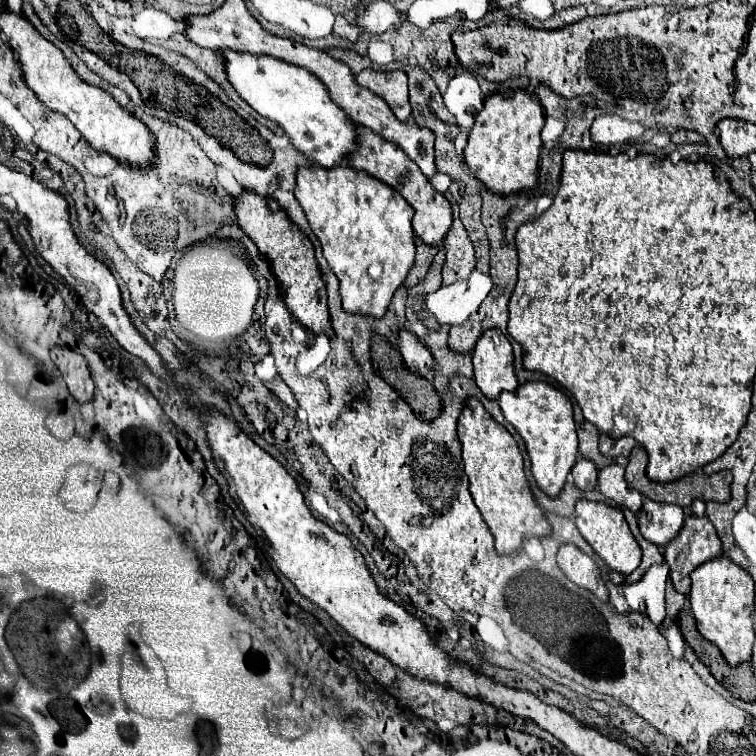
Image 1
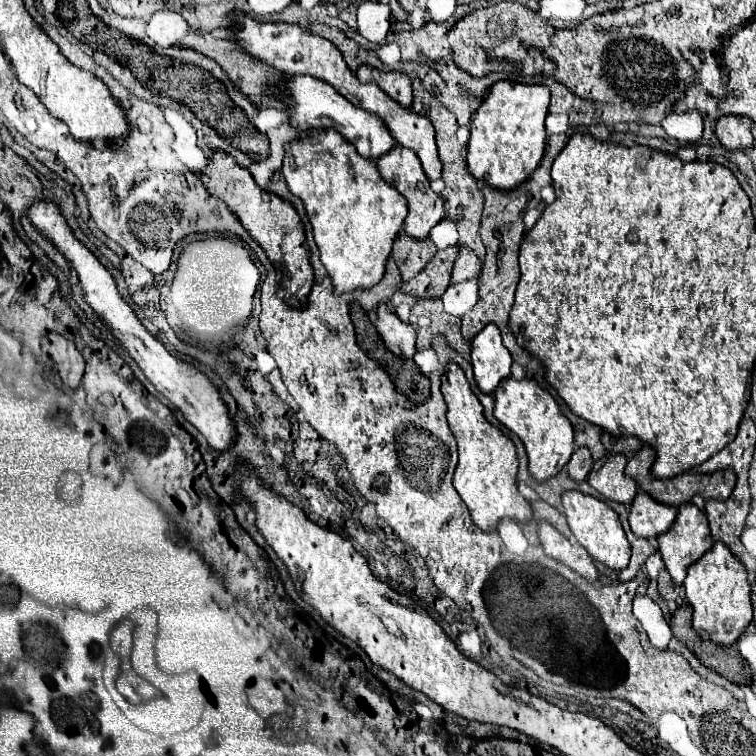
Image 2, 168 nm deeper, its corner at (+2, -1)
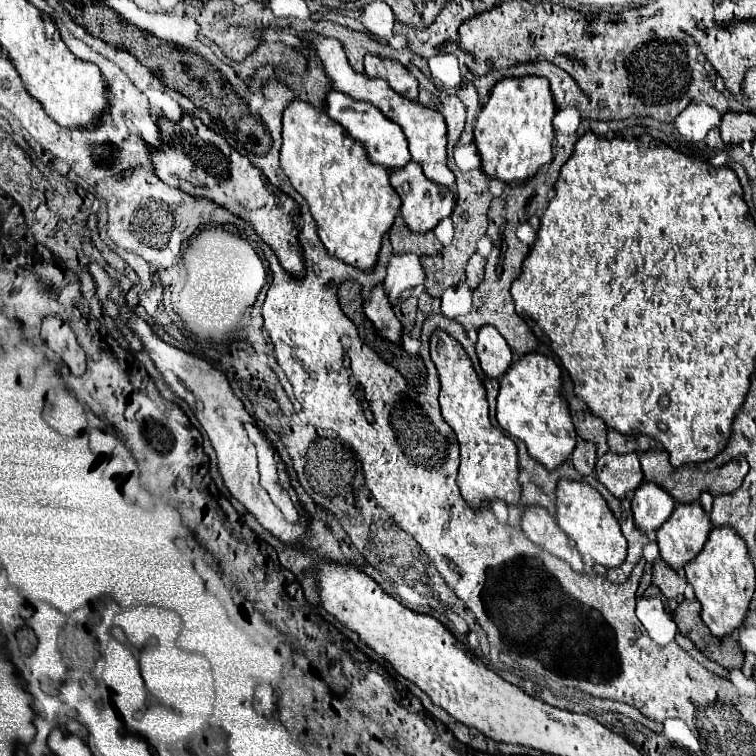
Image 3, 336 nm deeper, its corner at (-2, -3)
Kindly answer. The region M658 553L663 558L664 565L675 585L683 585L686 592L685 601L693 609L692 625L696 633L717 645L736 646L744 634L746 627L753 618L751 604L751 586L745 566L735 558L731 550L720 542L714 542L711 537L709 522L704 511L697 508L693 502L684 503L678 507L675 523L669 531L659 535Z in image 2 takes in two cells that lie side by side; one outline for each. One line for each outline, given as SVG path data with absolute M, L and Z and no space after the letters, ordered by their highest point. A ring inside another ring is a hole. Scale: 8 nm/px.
M693 502L684 503L678 507L675 523L669 531L659 535L658 553L663 558L664 565L675 585L681 586L687 577L687 569L695 561L703 557L711 547L714 540L711 537L709 522L704 511L697 508Z
M714 542L713 547L689 566L686 573L683 582L685 601L693 609L692 625L696 633L717 645L736 646L753 618L751 581L745 566L725 544Z

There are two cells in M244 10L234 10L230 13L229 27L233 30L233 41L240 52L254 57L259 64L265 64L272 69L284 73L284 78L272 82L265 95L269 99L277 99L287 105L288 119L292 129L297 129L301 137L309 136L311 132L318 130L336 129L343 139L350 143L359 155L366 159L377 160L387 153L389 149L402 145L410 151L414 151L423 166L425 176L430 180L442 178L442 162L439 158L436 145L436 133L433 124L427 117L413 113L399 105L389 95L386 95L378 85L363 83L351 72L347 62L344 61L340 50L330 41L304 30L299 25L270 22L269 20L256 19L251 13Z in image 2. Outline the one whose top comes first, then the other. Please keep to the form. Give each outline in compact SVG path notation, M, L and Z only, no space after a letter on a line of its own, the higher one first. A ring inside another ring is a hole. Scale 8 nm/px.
M234 10L230 13L229 27L233 30L233 41L240 52L254 57L259 64L265 64L272 69L288 75L311 75L320 81L332 85L347 101L361 107L383 121L389 133L396 139L398 145L414 151L423 166L425 176L430 180L442 178L442 162L439 158L436 145L436 133L433 124L427 117L413 113L399 105L389 95L386 95L378 85L363 83L351 72L347 62L344 61L340 50L330 41L304 30L299 25L270 22L269 20L256 19L251 13L244 10Z
M285 75L284 78L272 82L267 87L265 95L269 99L277 99L287 105L285 109L289 111L289 123L292 129L300 132L301 137L309 136L311 132L318 130L336 129L359 155L371 160L377 160L398 144L377 115L361 107L355 107L332 85L311 75Z

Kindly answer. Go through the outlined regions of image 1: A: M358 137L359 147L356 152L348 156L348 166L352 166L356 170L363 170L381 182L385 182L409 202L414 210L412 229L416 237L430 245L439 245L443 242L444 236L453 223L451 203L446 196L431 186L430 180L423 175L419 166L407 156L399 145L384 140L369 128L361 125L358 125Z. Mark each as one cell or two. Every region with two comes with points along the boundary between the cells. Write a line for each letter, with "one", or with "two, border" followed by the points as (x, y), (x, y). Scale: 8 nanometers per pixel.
A: one

